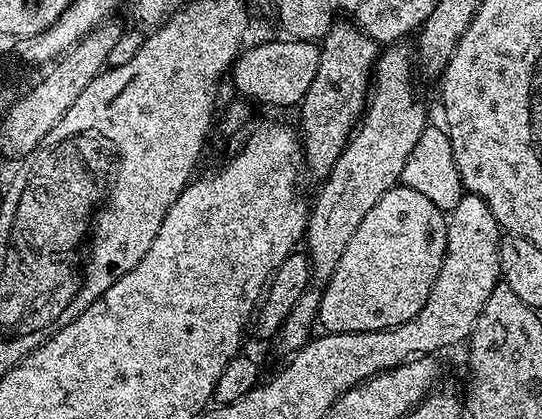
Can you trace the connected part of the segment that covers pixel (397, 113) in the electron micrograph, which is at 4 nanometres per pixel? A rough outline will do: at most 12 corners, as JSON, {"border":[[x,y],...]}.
{"border":[[381,49],[370,97],[308,212],[327,284],[430,125],[413,51]]}

